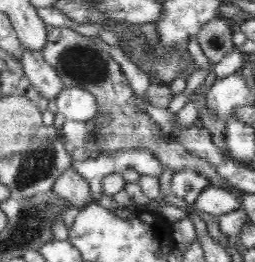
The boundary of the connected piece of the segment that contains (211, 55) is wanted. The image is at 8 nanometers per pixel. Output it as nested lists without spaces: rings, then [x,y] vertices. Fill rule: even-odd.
[[[217,16],[203,24],[197,39],[211,65],[221,61],[225,55],[235,49],[231,40],[235,29],[229,19]]]

